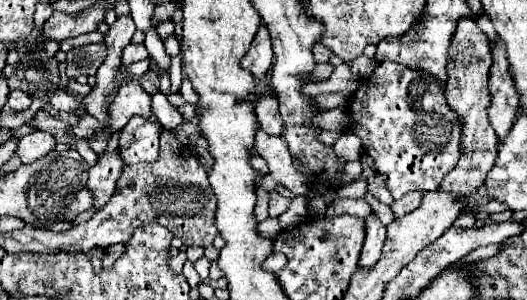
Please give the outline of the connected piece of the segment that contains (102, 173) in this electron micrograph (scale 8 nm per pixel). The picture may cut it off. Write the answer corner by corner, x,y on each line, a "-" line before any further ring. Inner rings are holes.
119,150
105,152
99,156
97,164
89,170
89,182
87,188
95,194
95,210
99,210
115,192
119,174
123,174
123,158
119,158

